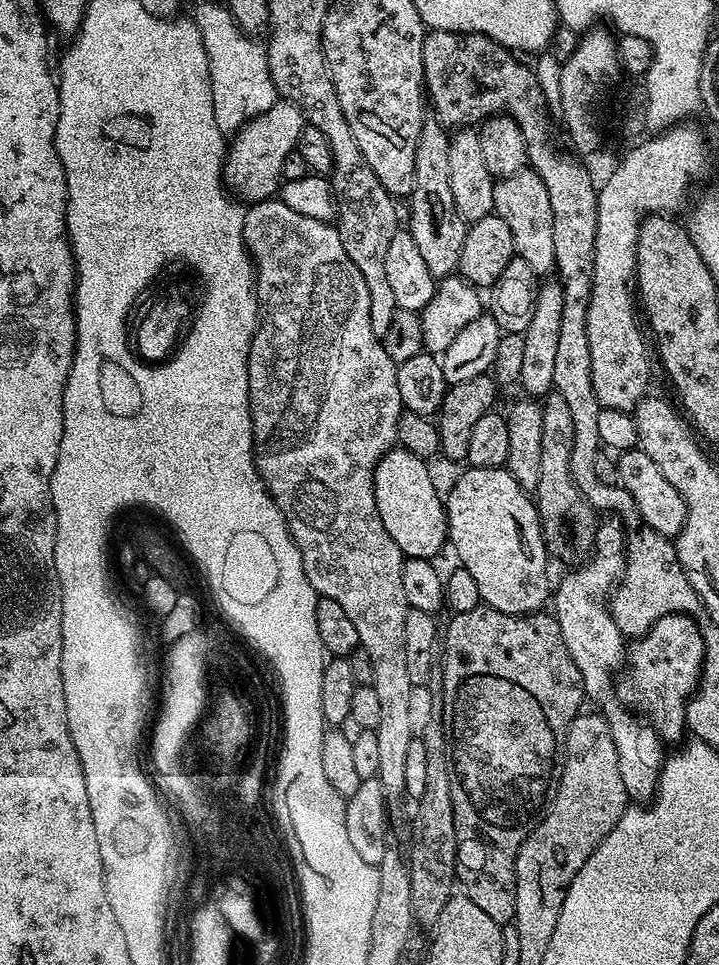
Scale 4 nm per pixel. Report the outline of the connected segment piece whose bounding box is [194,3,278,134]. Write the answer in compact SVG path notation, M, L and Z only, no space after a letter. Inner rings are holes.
M223 3L198 5L194 19L206 46L214 98L214 119L218 121L218 130L225 134L235 134L243 124L270 110L270 106L277 102L278 93L270 74L267 47L261 41L260 44L256 41L259 39L242 31L232 17L232 11Z

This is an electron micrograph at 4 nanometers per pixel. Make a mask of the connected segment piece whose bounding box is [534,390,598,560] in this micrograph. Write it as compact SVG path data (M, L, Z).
M553 390L543 397L540 408L542 412L542 474L538 474L538 486L534 490L534 503L536 513L540 516L540 533L544 536L549 553L553 557L561 556L562 559L568 560L575 552L593 547L596 539L598 512L584 499L584 495L578 490L570 470L575 426L574 417L570 414L570 406L566 406L566 398L562 398L562 394Z

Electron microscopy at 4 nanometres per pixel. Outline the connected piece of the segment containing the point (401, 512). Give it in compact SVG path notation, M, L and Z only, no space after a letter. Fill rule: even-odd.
M397 446L380 459L374 472L374 498L378 506L378 518L386 526L386 534L394 538L398 550L405 557L423 560L436 558L448 540L448 514L442 495L430 482L430 470L426 460L416 457L410 450Z

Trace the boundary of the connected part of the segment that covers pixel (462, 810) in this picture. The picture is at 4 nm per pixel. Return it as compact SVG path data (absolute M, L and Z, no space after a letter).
M481 606L474 610L466 610L465 612L455 613L451 617L452 621L448 624L448 629L443 629L442 632L442 665L444 667L444 710L443 710L443 724L444 729L447 732L448 737L448 762L449 762L449 780L450 780L450 794L453 796L453 818L454 826L456 827L457 834L457 862L456 862L456 875L459 883L464 883L462 888L463 895L470 898L470 902L475 902L479 908L481 908L486 915L490 918L494 918L494 922L501 926L505 924L511 924L516 918L516 859L518 858L518 850L522 846L522 842L533 830L531 823L524 824L532 815L535 817L537 814L545 811L546 805L551 801L552 797L556 795L556 788L560 785L560 775L562 774L563 759L564 759L564 743L568 737L568 728L572 725L572 720L575 716L580 715L582 711L582 705L585 703L586 697L584 694L584 683L582 682L582 674L578 670L578 666L574 666L574 658L570 658L570 650L566 650L566 642L562 642L562 630L558 626L555 615L549 614L547 611L541 610L539 612L533 612L526 616L515 616L514 614L502 614L502 610L494 610L487 606Z

